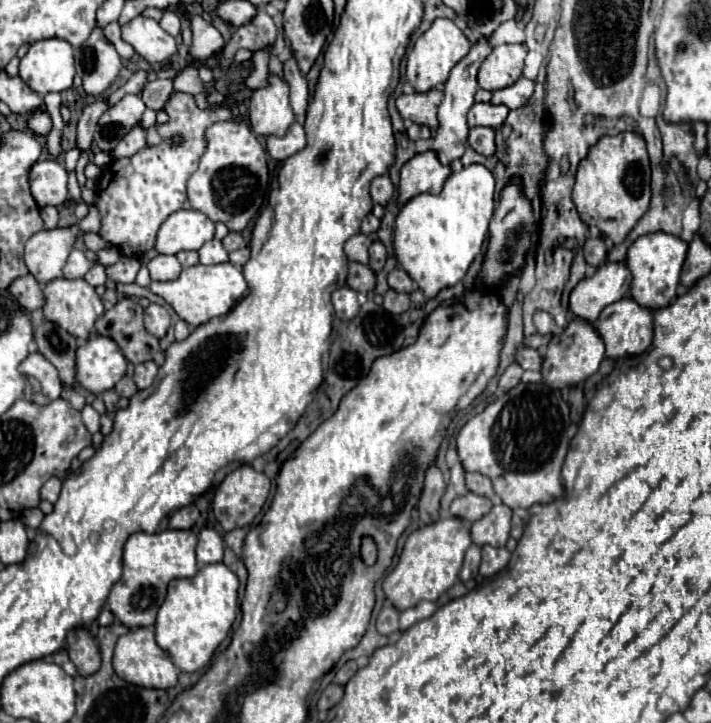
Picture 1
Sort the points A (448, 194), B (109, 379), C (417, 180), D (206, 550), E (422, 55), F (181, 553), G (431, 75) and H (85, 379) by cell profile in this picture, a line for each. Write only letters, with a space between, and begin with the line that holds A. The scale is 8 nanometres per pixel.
A
B H
C
D
E G
F

